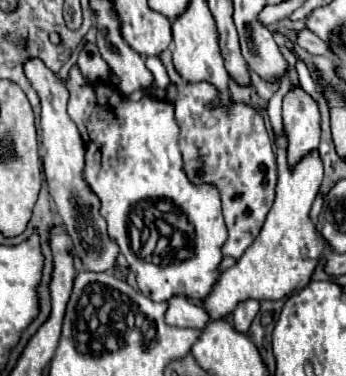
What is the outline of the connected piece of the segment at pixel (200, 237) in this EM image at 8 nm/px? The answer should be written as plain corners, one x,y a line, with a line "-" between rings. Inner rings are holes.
77,67
71,69
69,79
65,81
71,93
69,99
69,115
79,127
79,133
85,141
85,169
83,179
89,185
89,189
99,197
101,209
99,213
107,221
107,233
109,239
113,239
121,253
125,255
129,269
135,273
137,285
141,293
153,301
167,301
175,295
185,295
193,301
203,301
215,287
221,271
219,263
223,261
221,247
227,239
227,227
221,213
221,193
213,183
201,183
195,185
189,181
189,177
183,171
183,159
179,149
179,133
181,127
175,121
175,107
169,101
157,99
157,97
143,97
141,101
129,101
123,97
111,83
89,83
83,79
81,71
-
145,199
169,199
179,213
185,217
187,227
191,225
191,233
185,233
185,229
169,227
169,263
167,265
155,265
153,261
145,261
131,249
131,235
129,235
129,215
133,207
139,201

